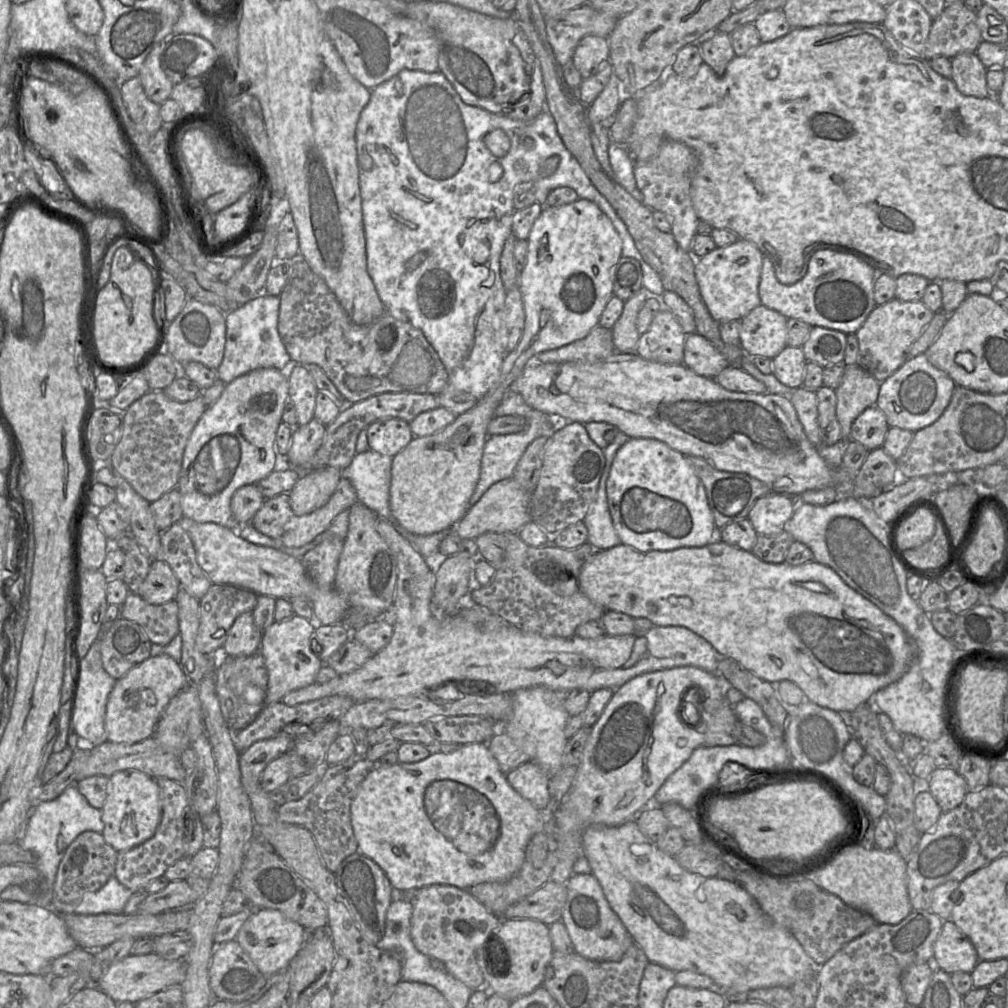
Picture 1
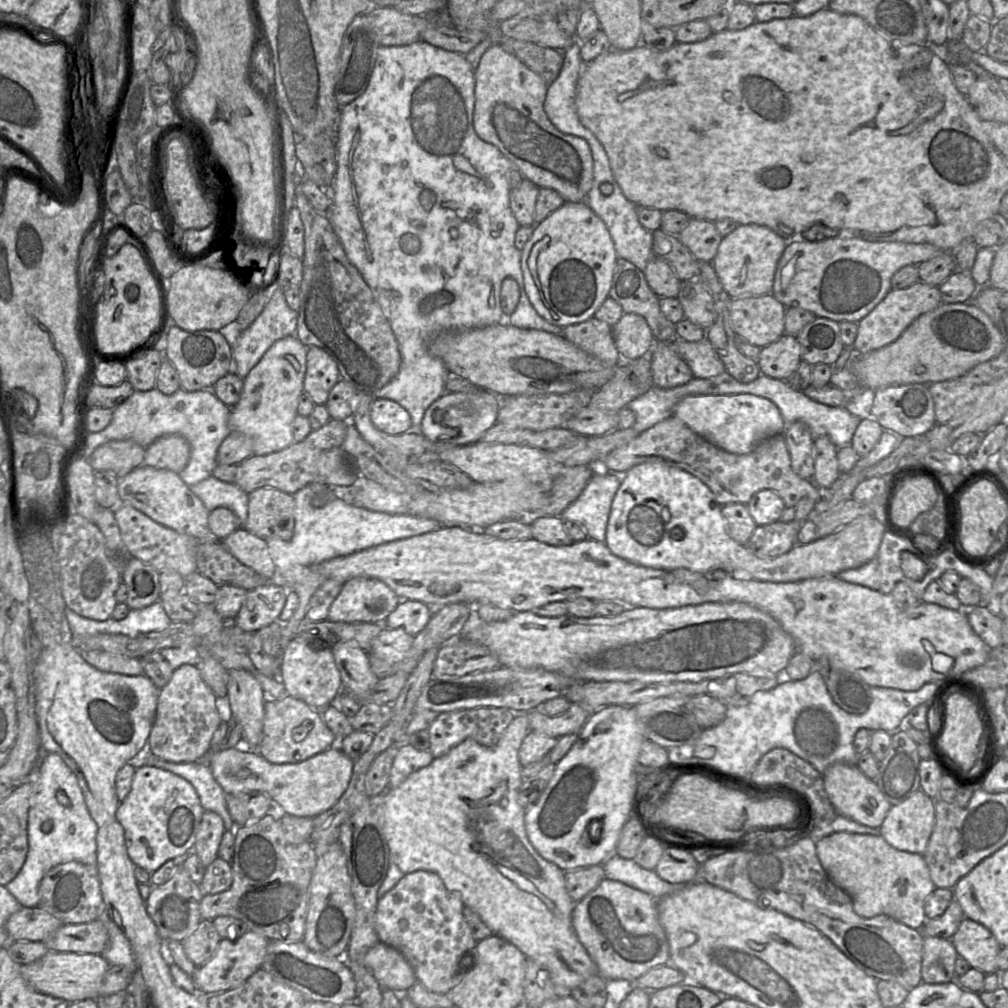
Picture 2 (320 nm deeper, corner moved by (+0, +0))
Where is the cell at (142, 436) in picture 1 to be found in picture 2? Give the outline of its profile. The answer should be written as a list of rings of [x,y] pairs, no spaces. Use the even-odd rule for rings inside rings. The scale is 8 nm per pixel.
[[[164,435],[146,448],[143,465],[179,474],[188,464],[190,454],[190,444],[184,437]]]

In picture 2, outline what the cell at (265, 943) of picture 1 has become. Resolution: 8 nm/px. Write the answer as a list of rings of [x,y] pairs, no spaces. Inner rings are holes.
[[[250,930],[235,940],[222,938],[214,955],[205,964],[196,968],[191,979],[203,995],[237,988],[262,967],[269,942],[263,935]]]

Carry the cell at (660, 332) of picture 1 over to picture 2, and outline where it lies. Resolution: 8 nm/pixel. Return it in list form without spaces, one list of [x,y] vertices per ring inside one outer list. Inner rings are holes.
[[[656,342],[651,350],[654,386],[670,389],[688,383],[693,374],[687,363],[672,350],[671,342]]]

